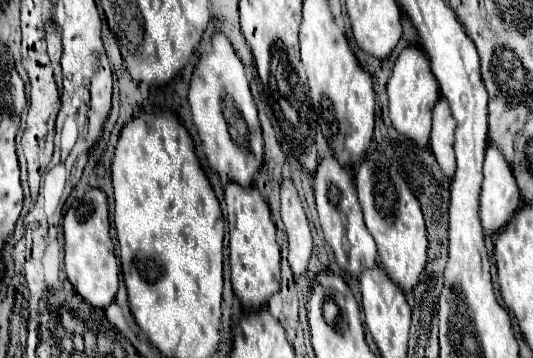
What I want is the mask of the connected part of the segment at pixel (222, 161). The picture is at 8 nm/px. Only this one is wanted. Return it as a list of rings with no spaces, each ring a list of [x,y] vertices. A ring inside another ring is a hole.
[[[223,32],[213,34],[211,38],[211,50],[201,56],[201,60],[195,66],[195,72],[191,76],[189,84],[189,106],[193,122],[199,130],[199,140],[203,146],[203,152],[207,156],[209,166],[219,174],[227,176],[229,180],[235,180],[241,186],[251,186],[253,176],[259,172],[263,164],[263,136],[261,136],[261,124],[257,118],[257,106],[249,90],[249,80],[245,76],[245,66],[241,58],[235,54],[229,38]]]

